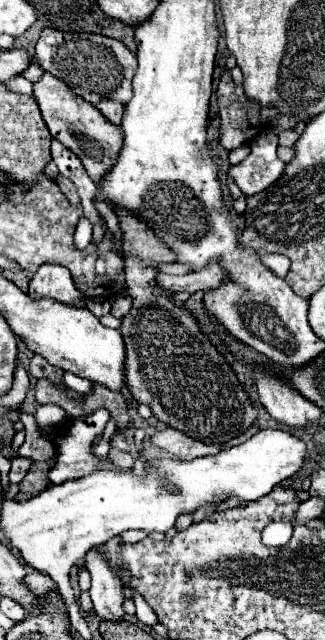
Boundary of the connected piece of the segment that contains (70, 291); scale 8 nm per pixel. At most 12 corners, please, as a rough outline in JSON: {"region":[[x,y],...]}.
{"region":[[40,267],[30,279],[34,301],[50,299],[84,307],[70,273]]}

